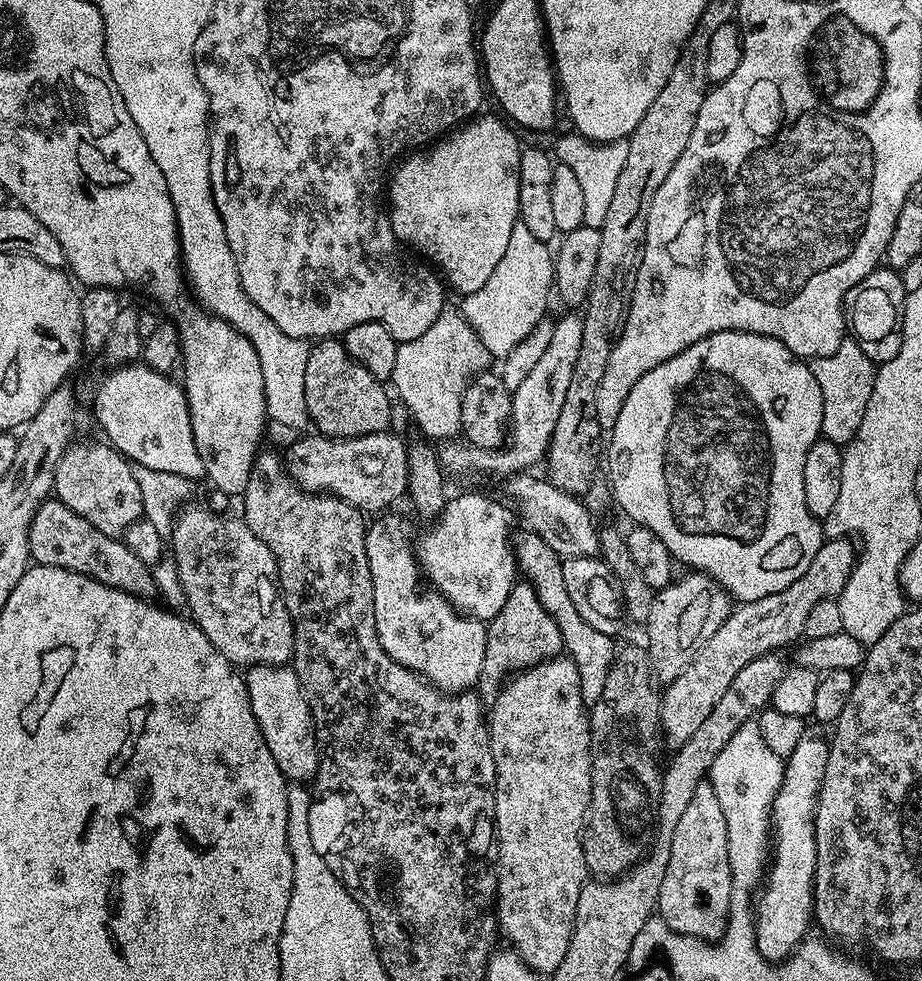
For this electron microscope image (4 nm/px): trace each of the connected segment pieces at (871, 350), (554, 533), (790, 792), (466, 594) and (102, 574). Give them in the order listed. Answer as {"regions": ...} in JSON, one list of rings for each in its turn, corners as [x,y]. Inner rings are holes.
{"regions":[[[[878,266],[862,282],[858,282],[848,291],[844,299],[844,322],[851,339],[862,346],[862,354],[879,366],[890,362],[902,346],[901,330],[904,329],[904,301],[906,293],[903,278],[899,271],[887,266]]],[[[518,472],[516,473],[515,476],[509,476],[507,477],[507,479],[503,481],[504,492],[505,492],[505,494],[503,493],[503,495],[507,497],[509,501],[511,501],[511,503],[514,505],[514,508],[515,508],[514,503],[516,503],[517,509],[515,508],[515,511],[518,513],[518,516],[519,516],[518,511],[520,511],[521,518],[524,519],[526,523],[528,523],[525,525],[527,525],[527,527],[534,534],[538,534],[538,538],[542,538],[542,542],[546,542],[546,546],[550,546],[550,550],[554,550],[562,558],[567,558],[569,556],[596,556],[597,553],[599,553],[600,551],[600,528],[598,527],[598,524],[595,524],[595,522],[592,521],[595,519],[594,519],[593,513],[589,512],[587,504],[584,503],[583,499],[571,496],[569,495],[568,492],[564,492],[563,490],[561,490],[561,488],[554,486],[551,480],[547,478],[541,478],[541,480],[539,480],[538,477],[532,476],[532,475],[536,475],[536,474],[529,474],[528,472]]],[[[812,730],[805,731],[794,754],[786,757],[784,781],[772,803],[772,828],[774,847],[770,852],[770,867],[762,881],[758,899],[754,904],[756,922],[756,948],[764,959],[773,962],[788,959],[796,945],[809,935],[808,923],[814,920],[814,881],[816,879],[816,798],[820,795],[820,783],[824,781],[829,741]]],[[[464,492],[453,500],[451,497],[434,523],[414,540],[423,579],[432,580],[431,587],[457,612],[485,622],[494,619],[498,610],[506,606],[506,598],[518,580],[514,544],[508,541],[513,513],[500,500],[491,500],[484,492]]],[[[49,498],[34,514],[28,530],[28,554],[36,564],[55,568],[68,568],[71,572],[94,578],[114,590],[122,590],[131,596],[151,601],[156,592],[153,569],[141,562],[124,544],[123,539],[94,530],[86,518],[78,518],[61,500]]]]}

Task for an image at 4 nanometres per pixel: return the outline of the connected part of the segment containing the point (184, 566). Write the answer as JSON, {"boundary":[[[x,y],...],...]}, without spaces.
{"boundary":[[[185,503],[175,513],[170,539],[172,556],[176,559],[176,576],[180,579],[184,600],[192,611],[191,619],[233,666],[288,664],[294,650],[294,630],[276,579],[274,554],[239,515],[219,516],[192,503]]]}

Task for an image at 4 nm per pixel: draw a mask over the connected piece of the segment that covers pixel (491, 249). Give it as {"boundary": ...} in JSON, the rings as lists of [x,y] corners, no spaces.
{"boundary":[[[483,116],[469,119],[467,123],[457,127],[451,134],[437,139],[431,146],[425,147],[423,150],[413,151],[407,158],[401,159],[395,165],[394,171],[391,173],[390,179],[386,184],[386,208],[390,213],[392,229],[396,239],[400,241],[401,245],[408,247],[409,244],[410,247],[417,248],[421,252],[419,255],[425,261],[435,265],[442,273],[443,279],[449,285],[452,283],[460,291],[460,294],[482,290],[482,286],[486,286],[486,281],[489,280],[490,274],[494,274],[494,266],[498,266],[499,260],[502,259],[502,254],[506,251],[506,245],[510,243],[510,230],[514,230],[514,226],[520,219],[520,207],[518,206],[518,162],[520,161],[521,141],[516,141],[515,134],[511,132],[513,129],[503,119],[500,119],[500,121],[495,120],[492,116]]]}

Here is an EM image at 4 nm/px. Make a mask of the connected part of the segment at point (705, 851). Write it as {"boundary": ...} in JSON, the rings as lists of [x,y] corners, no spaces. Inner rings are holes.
{"boundary":[[[703,782],[698,786],[698,790],[694,790],[694,798],[690,798],[681,820],[674,826],[670,862],[666,866],[666,874],[662,878],[662,886],[656,899],[658,916],[666,922],[666,926],[670,926],[672,931],[677,931],[678,934],[690,935],[706,941],[717,941],[728,925],[731,897],[732,871],[726,834],[726,814],[722,814],[718,794],[714,794],[711,783]]]}

